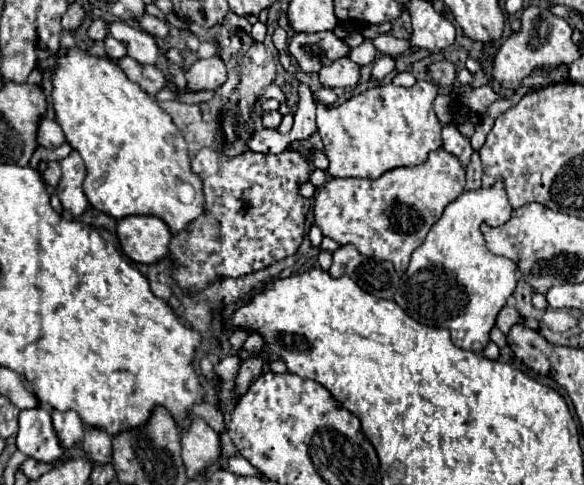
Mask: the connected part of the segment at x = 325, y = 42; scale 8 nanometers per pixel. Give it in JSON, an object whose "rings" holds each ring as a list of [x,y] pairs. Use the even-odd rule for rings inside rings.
{"rings":[[[295,33],[289,41],[289,55],[307,75],[319,73],[321,67],[331,65],[335,59],[347,57],[349,53],[349,45],[335,33]]]}

